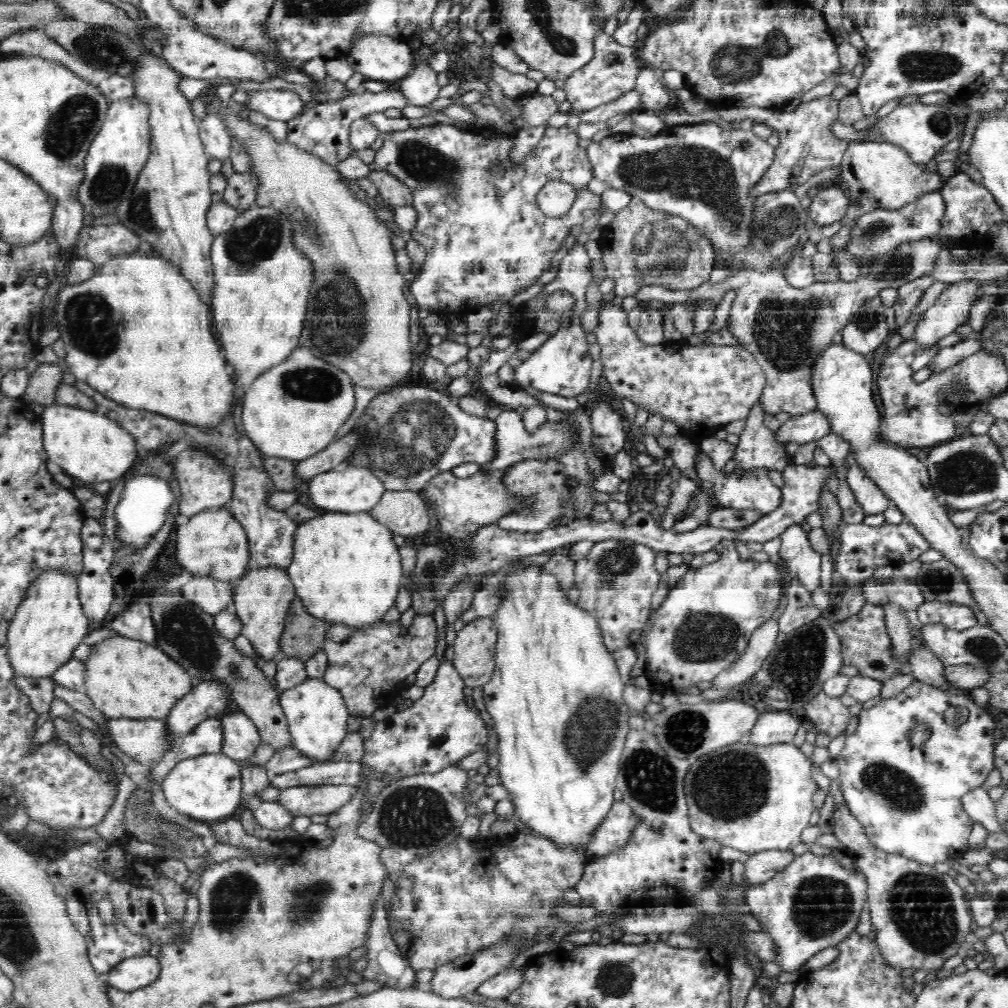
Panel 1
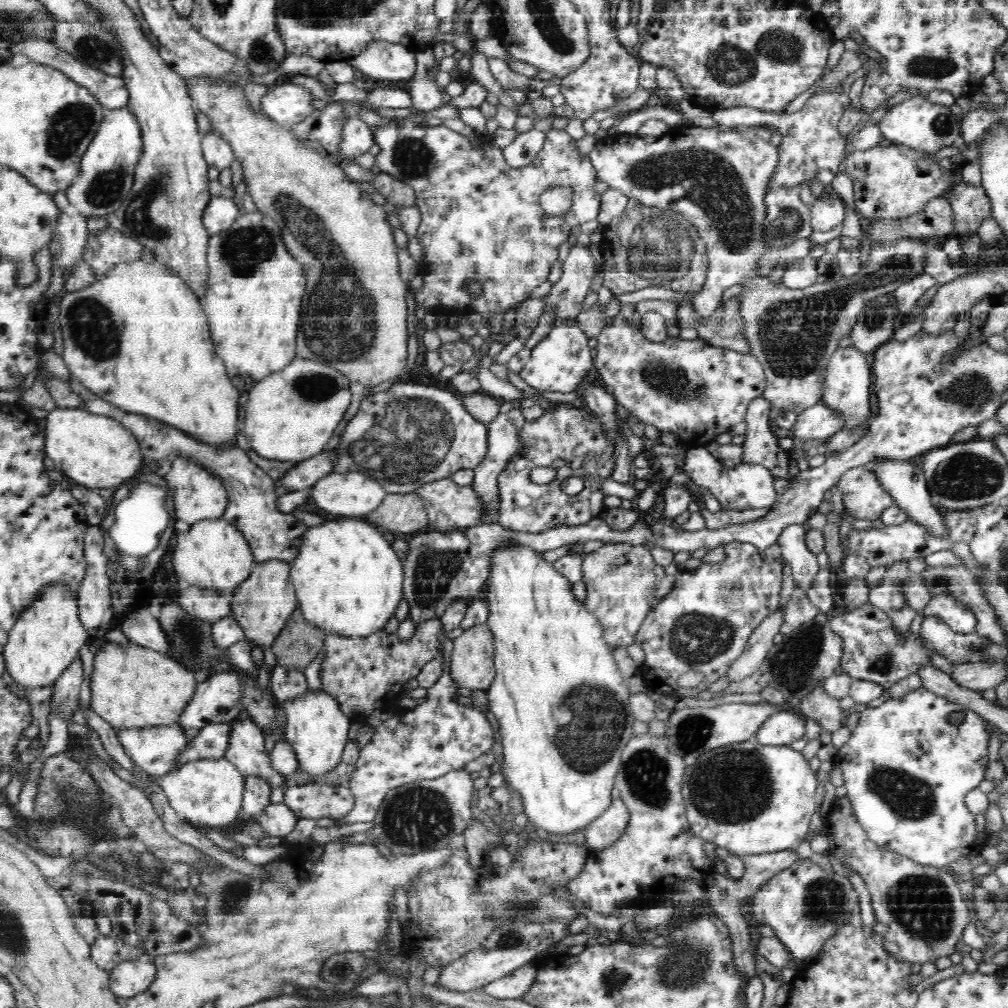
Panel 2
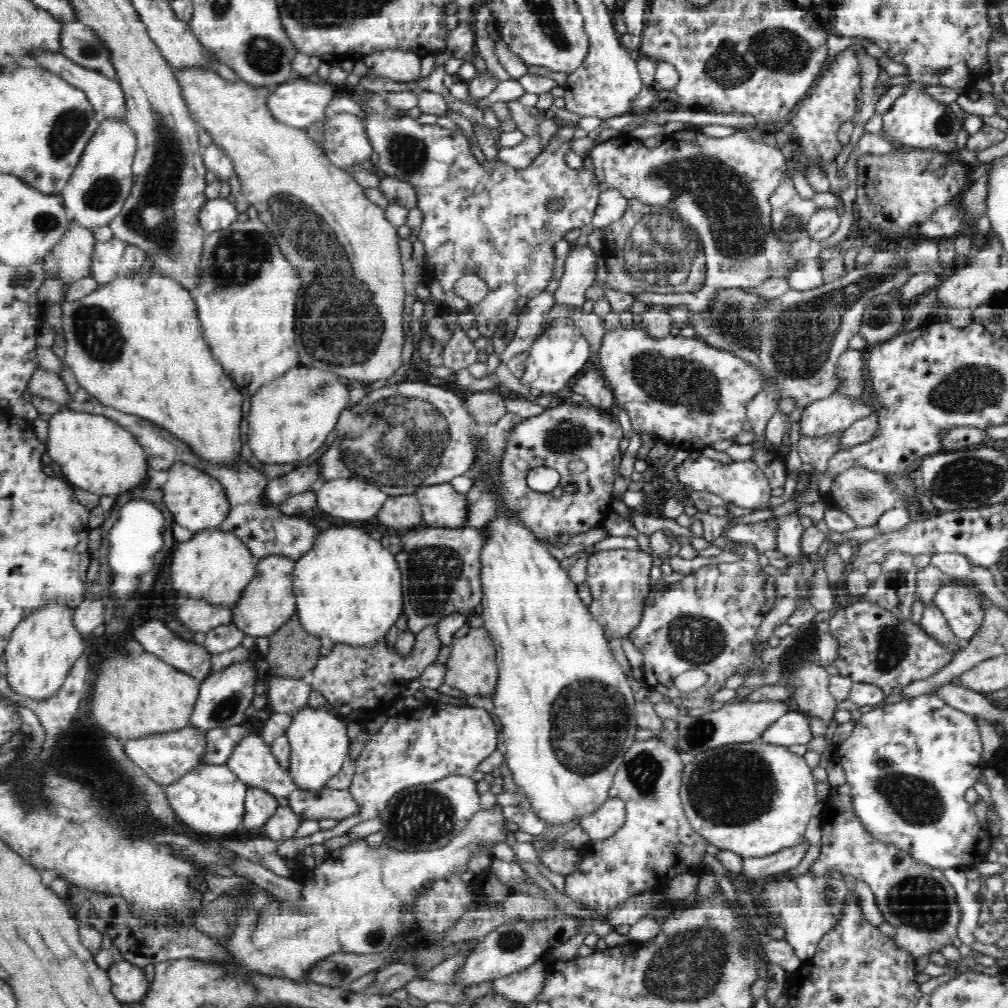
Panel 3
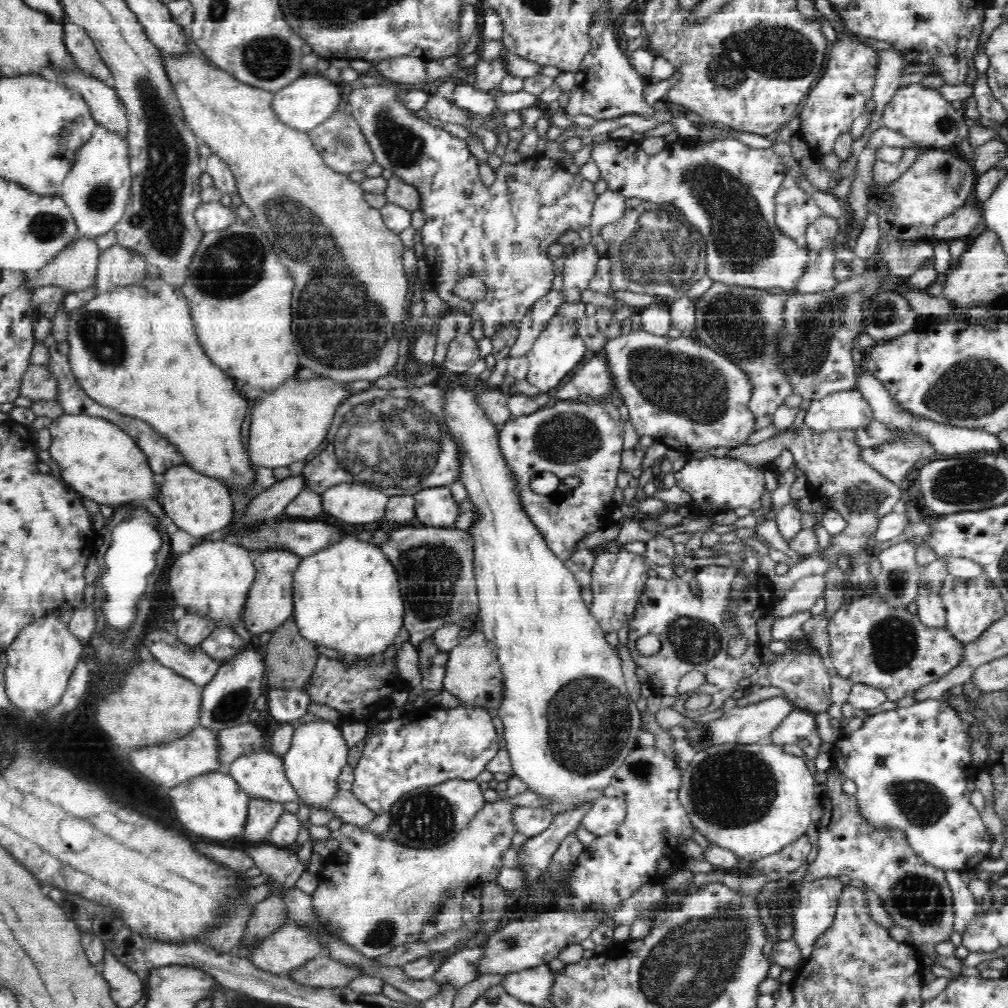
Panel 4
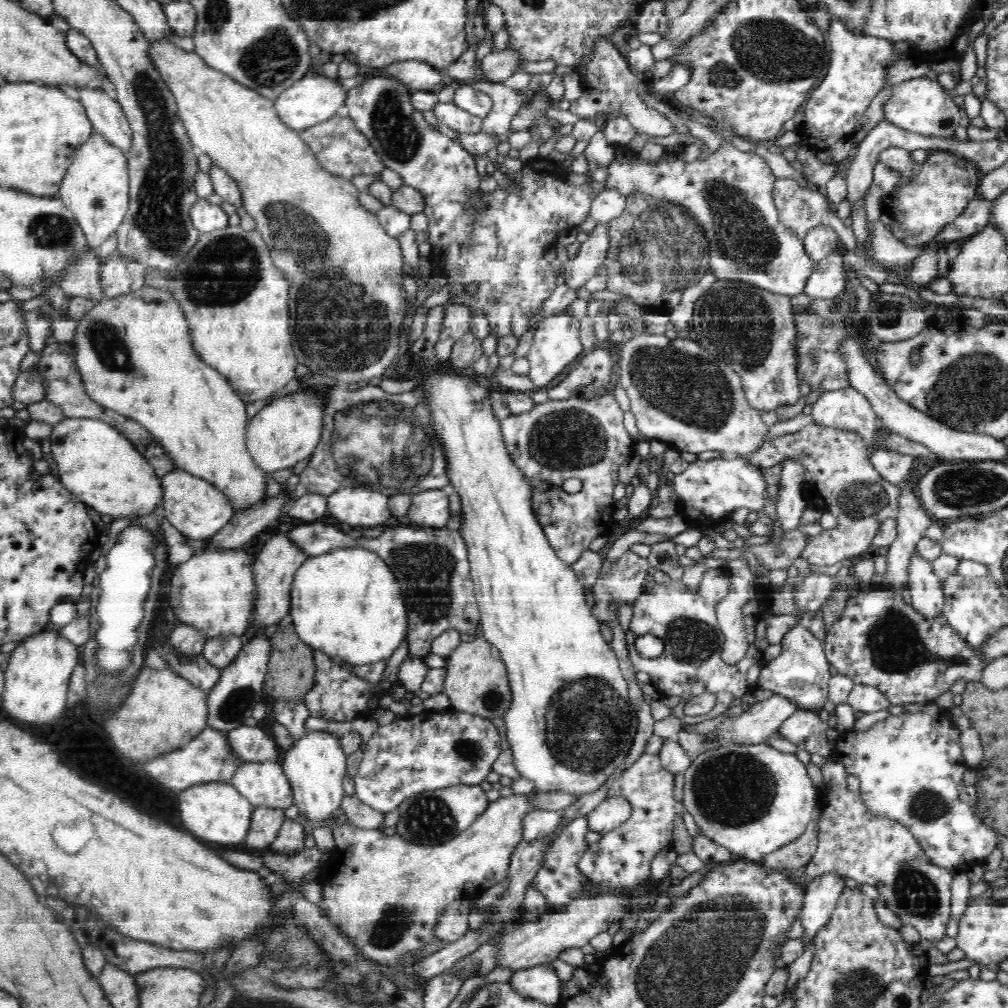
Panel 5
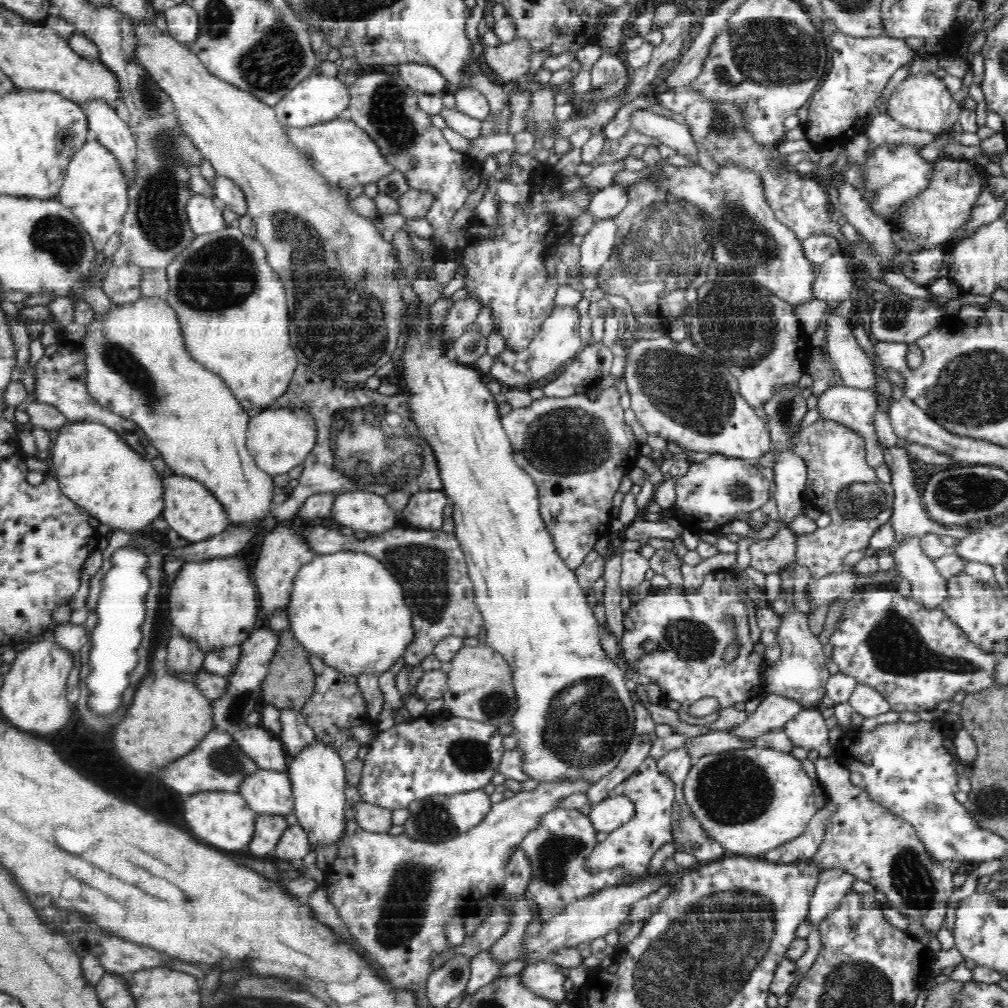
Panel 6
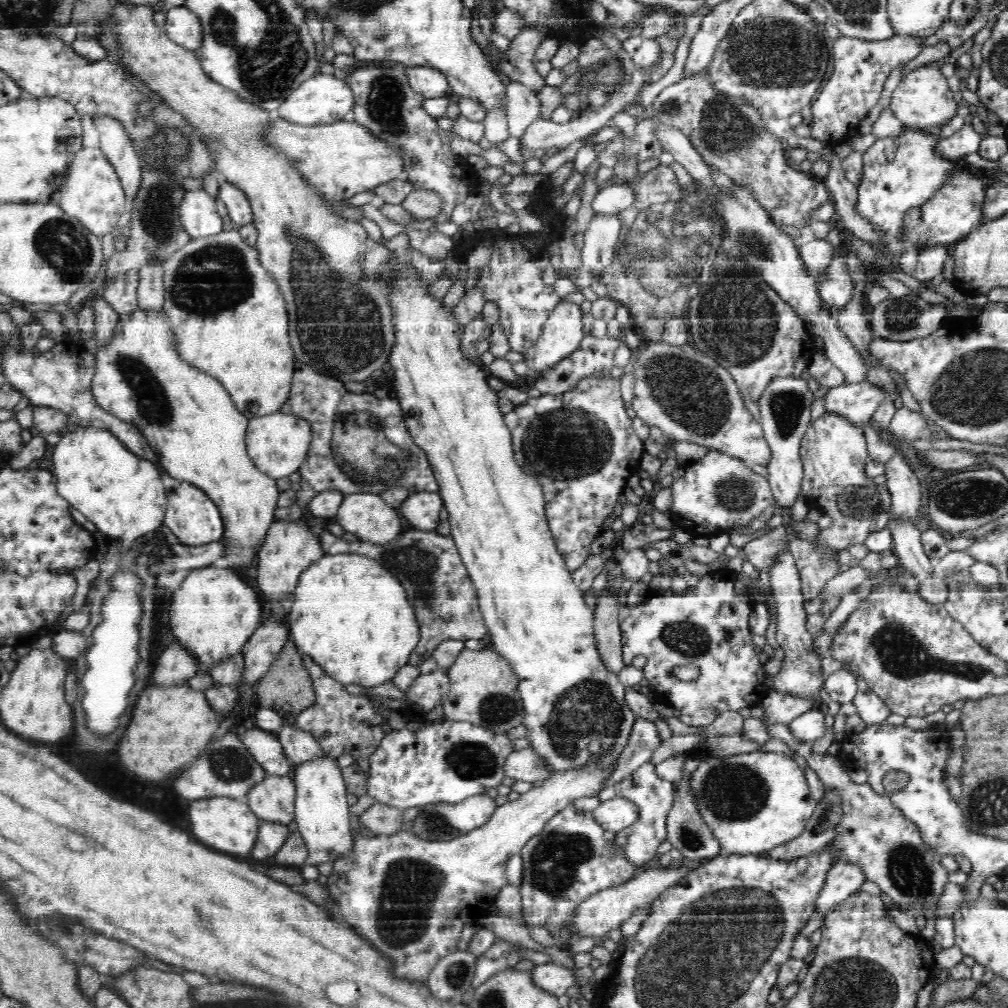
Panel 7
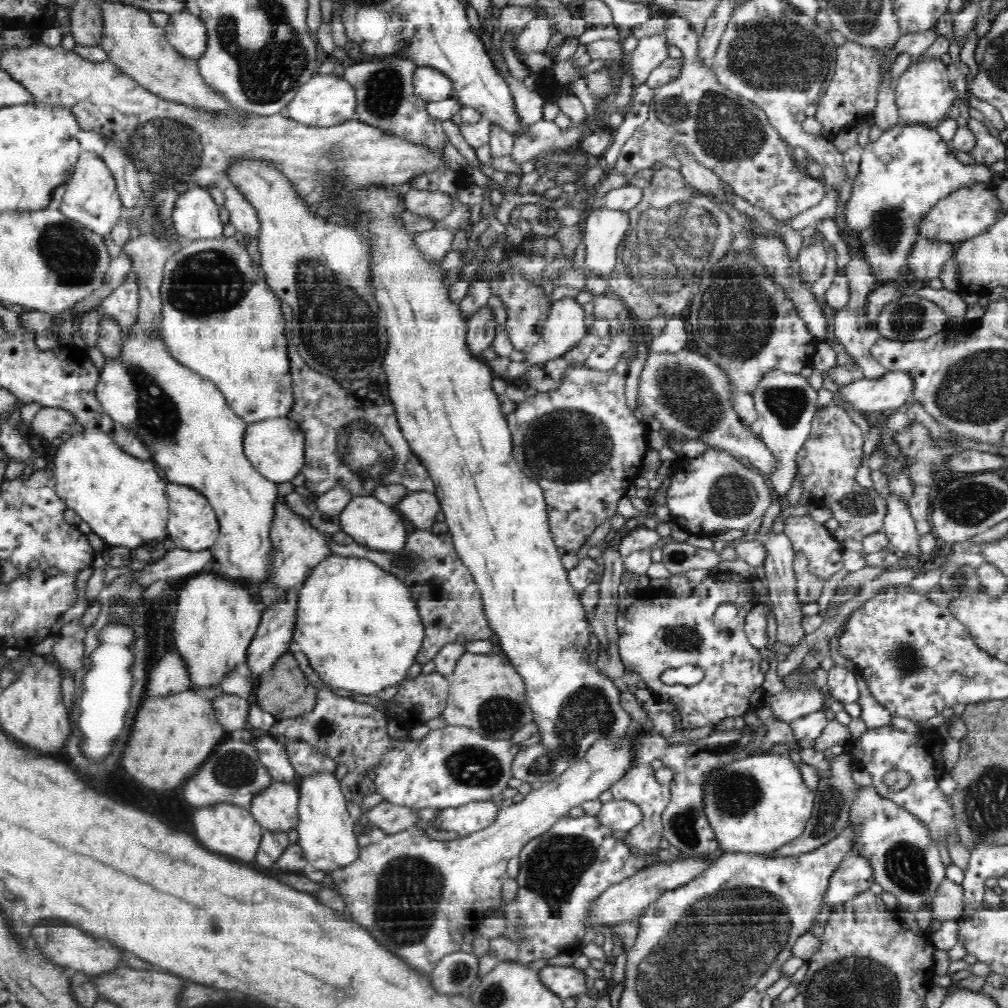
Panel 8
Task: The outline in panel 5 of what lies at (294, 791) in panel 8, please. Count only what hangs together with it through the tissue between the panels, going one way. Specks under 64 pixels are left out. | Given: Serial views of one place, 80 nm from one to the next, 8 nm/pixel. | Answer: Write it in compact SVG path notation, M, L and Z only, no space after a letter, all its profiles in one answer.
M280 758L266 761L240 761L233 770L232 785L253 806L288 808L293 804L294 792L283 772Z

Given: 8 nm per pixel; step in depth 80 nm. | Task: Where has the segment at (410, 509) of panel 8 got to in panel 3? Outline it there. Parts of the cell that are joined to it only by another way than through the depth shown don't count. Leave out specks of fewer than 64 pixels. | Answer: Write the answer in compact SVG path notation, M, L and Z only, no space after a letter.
M451 482L430 484L415 493L423 510L422 527L459 529L467 526L471 501L467 492L460 492Z

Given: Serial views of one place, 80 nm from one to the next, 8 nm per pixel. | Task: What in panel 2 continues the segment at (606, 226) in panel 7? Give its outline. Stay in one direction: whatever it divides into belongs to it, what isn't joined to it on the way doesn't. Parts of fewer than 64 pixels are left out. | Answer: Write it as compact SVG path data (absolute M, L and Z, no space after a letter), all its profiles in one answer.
M577 243L570 248L568 256L563 260L562 264L562 277L556 284L553 284L552 290L546 294L543 298L543 312L541 316L554 316L556 319L553 323L555 325L557 321L568 319L574 319L583 312L583 303L586 296L590 291L590 286L595 277L596 264L592 255L590 255L590 249L588 246Z

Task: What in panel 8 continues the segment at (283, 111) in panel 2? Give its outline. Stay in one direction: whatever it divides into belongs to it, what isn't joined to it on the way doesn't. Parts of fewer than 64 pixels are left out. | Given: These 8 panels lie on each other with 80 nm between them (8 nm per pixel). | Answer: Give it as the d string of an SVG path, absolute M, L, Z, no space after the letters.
M316 74L307 84L297 89L296 96L288 102L286 108L289 118L296 122L308 125L328 128L328 126L342 124L342 122L354 120L356 116L357 98L355 90L342 77L330 74Z

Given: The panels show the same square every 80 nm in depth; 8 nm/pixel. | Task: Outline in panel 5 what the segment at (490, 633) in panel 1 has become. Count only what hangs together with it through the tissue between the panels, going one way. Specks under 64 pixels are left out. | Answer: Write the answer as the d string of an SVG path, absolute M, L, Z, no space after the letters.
M479 632L471 642L461 642L446 656L446 678L443 692L451 701L451 709L463 709L492 720L501 718L508 708L510 691L500 651Z

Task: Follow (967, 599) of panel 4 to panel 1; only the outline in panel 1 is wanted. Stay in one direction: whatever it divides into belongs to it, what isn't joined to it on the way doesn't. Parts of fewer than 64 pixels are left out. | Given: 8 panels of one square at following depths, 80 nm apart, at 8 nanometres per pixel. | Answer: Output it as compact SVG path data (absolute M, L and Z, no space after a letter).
M925 600L916 612L924 627L942 626L963 631L979 624L976 610L964 604Z

